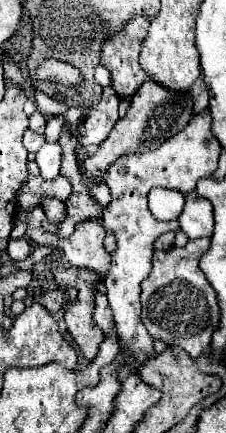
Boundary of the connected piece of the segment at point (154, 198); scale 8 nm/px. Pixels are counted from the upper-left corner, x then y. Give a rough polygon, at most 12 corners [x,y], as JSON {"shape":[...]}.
{"shape":[[154,188],[149,209],[155,219],[177,219],[184,205],[179,191]]}

